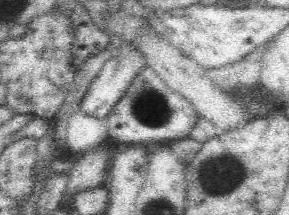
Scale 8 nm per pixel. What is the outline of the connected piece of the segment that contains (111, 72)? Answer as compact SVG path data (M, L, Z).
M130 42L123 43L111 58L105 61L79 107L90 117L106 119L138 73L146 67L148 65L143 55Z

